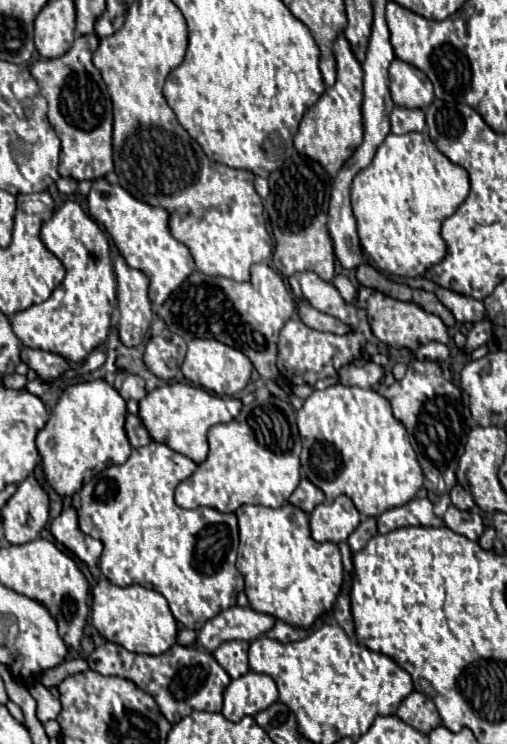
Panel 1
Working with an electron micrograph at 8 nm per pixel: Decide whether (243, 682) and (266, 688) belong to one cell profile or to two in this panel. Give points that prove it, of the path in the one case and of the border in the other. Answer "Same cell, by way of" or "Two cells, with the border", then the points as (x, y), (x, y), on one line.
Same cell, by way of (254, 678)

